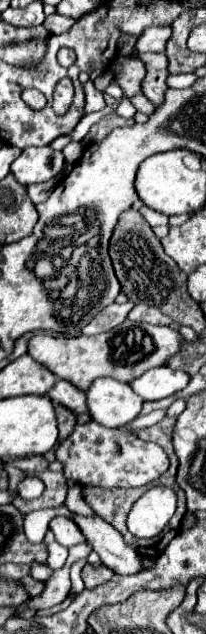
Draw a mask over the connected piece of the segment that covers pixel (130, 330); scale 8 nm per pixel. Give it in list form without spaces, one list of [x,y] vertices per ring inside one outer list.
[[[125,320],[121,326],[115,326],[113,330],[97,336],[65,338],[39,332],[29,340],[29,356],[37,360],[41,366],[49,368],[49,372],[53,372],[59,380],[73,382],[79,390],[87,390],[89,384],[101,376],[109,376],[121,382],[131,382],[145,370],[163,366],[165,360],[179,350],[179,344],[181,336],[175,328],[133,324]]]

